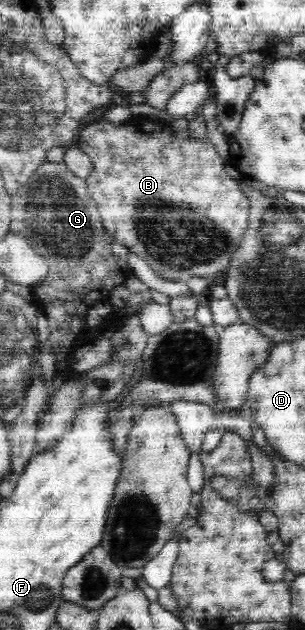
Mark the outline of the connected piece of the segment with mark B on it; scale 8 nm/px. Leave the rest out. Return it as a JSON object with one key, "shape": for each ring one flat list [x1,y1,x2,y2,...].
{"shape":[[135,117,121,126,115,126,109,121,93,122,83,128,77,138,76,145,80,148,93,162,93,172,87,177,88,192,93,198,93,201,99,208,99,213,102,219,104,229,107,230,109,236,123,244,131,252,136,253,144,259,148,266,155,271,159,277,168,279,169,281,188,280,190,277,212,277,220,274,221,271,228,268,229,262,239,247,245,231,248,227,248,216,250,215,250,203,247,201,245,192,241,190,241,186,233,178,227,176,225,167,227,162,224,161,215,150,209,140,197,142,195,140,176,140,172,129,167,124,156,121,151,117]]}

